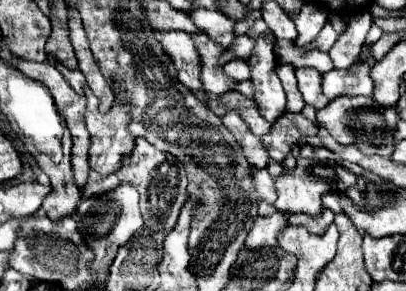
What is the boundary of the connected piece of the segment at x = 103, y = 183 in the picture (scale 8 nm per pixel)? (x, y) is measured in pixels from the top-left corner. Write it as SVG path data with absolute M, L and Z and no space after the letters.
M90 171L86 189L82 189L82 197L90 197L90 195L98 195L104 191L110 191L118 185L118 173L110 173L110 177L100 177L96 171Z

